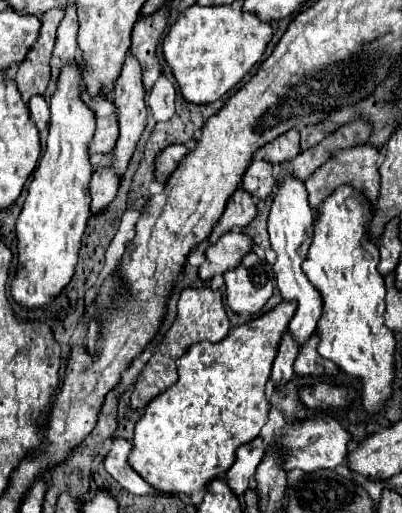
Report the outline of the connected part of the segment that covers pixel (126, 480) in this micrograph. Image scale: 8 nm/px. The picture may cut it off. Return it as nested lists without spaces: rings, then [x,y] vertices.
[[[126,438],[112,440],[112,446],[104,458],[104,468],[130,494],[136,494],[136,496],[150,494],[152,488],[148,488],[148,484],[144,484],[144,480],[140,480],[140,476],[130,468],[130,464],[126,460],[130,454],[130,448],[132,448],[132,444]]]

